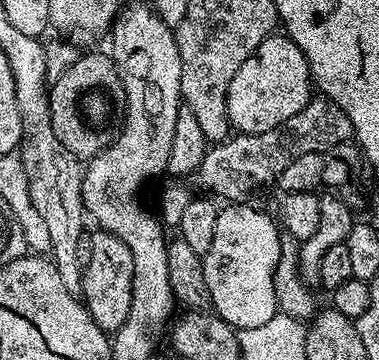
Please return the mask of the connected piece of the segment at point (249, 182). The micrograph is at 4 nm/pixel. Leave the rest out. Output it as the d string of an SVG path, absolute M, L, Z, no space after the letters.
M314 97L290 121L282 121L274 129L266 129L266 133L257 135L233 134L218 143L209 146L202 157L202 165L195 172L195 178L205 187L205 192L224 201L240 201L243 195L264 187L267 183L275 184L279 180L282 169L294 161L294 157L302 157L302 153L323 153L334 145L342 145L353 138L350 117L334 105L334 101L323 97Z

